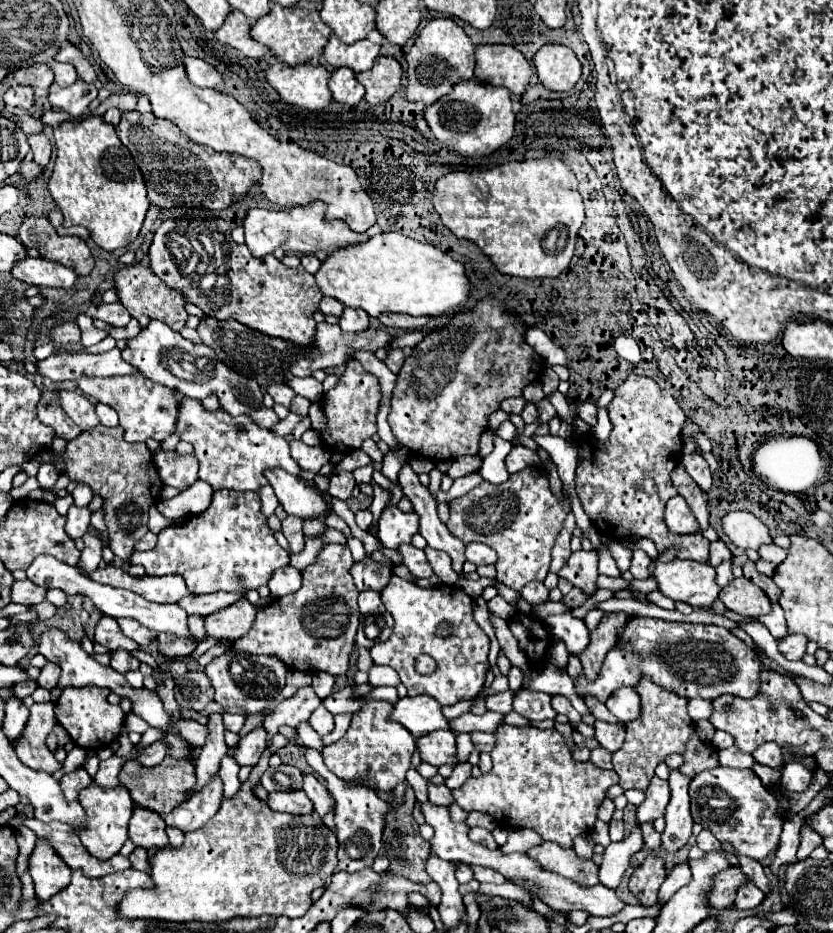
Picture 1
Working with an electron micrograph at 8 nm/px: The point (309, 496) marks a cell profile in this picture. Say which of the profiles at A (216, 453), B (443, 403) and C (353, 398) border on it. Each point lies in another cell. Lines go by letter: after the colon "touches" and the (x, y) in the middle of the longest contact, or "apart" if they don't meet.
A: touches (290, 474)
B: apart
C: apart

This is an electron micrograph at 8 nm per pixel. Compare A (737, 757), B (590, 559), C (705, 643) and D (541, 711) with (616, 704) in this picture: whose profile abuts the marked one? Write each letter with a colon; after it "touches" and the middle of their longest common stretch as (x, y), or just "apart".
A: apart
B: apart
C: touches (616, 690)
D: apart

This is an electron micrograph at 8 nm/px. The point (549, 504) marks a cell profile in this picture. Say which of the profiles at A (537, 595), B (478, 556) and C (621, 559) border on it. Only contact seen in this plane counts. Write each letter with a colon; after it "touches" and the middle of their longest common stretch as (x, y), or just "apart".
A: touches (529, 582)
B: touches (488, 546)
C: apart

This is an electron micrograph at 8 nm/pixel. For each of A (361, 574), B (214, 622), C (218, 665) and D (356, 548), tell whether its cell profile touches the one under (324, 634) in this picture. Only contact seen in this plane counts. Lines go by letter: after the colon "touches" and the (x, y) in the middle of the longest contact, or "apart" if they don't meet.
A: touches (353, 578)
B: touches (251, 628)
C: touches (260, 655)
D: touches (350, 552)

